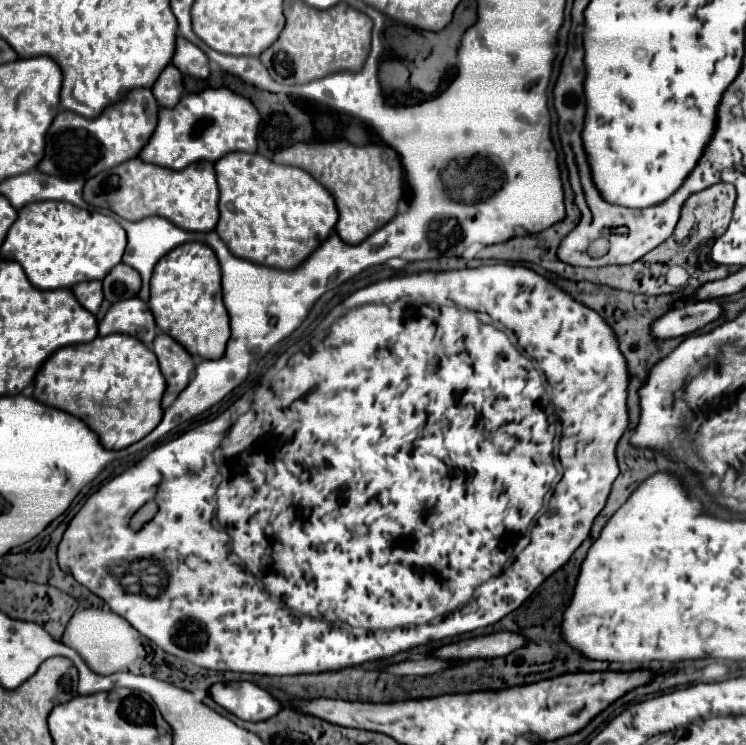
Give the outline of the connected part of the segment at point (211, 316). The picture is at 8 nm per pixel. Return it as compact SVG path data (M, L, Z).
M199 242L181 244L163 256L151 276L149 308L157 328L179 342L191 356L217 360L229 340L229 314L221 298L221 270L209 246Z

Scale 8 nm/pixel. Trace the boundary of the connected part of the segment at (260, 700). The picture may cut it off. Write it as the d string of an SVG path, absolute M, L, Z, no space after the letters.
M217 682L209 688L209 696L237 718L251 722L267 720L281 710L277 700L253 682Z

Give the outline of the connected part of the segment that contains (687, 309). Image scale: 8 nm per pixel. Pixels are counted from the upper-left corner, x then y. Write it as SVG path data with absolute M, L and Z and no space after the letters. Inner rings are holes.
M713 300L683 304L679 308L671 308L667 314L655 320L655 324L651 324L651 334L657 336L659 340L685 336L703 328L705 324L713 322L719 316L721 316L721 306Z

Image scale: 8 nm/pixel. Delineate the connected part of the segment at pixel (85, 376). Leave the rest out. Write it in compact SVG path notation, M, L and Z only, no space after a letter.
M111 334L111 336L97 336L89 344L77 344L57 350L35 376L33 384L33 398L41 404L51 404L51 408L63 408L63 412L71 412L79 416L101 440L103 448L107 450L123 450L141 438L145 438L163 416L161 398L165 392L165 378L159 370L157 356L139 340L127 334Z

